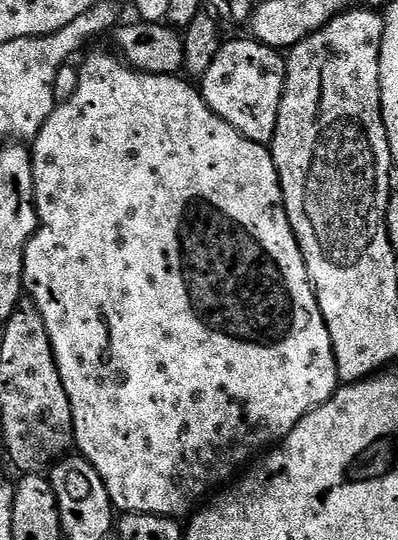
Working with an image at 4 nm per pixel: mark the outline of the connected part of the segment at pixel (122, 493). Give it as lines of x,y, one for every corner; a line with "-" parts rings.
96,52
93,56
86,57
84,65
81,63
78,68
78,90
74,90
74,98
70,98
65,104
57,104
56,109
50,114
50,118
40,127
40,133
31,141
32,177
36,191
36,219
42,230
33,234
32,241
28,243
28,249
24,251
24,282
27,295
36,303
46,322
46,330
50,334
50,342
56,355
56,365
60,371
62,386
66,386
66,398
70,398
70,410
76,431
75,447
78,449
79,455
88,460
90,466
94,466
94,470
98,470
98,474
112,499
113,509
119,510
121,513
145,512
155,516
180,518
183,512
185,514
191,513
209,495
207,492
215,484
221,483
220,485
223,485
225,482
231,481
245,467
243,464
251,456
257,455
256,457
259,457
265,450
279,444
284,437
290,434
292,427
305,414
313,412
317,406
326,403
336,393
338,387
336,359
332,353
330,330
322,318
322,310
316,301
316,292
312,288
311,280
308,279
308,267
304,261
304,255
298,246
295,234
292,233
292,227
284,209
284,195
280,189
278,170
272,161
271,151
265,145
244,139
244,135
238,130
234,130
234,126
230,126
230,122
226,122
221,116
214,114
210,105
204,101
203,95
197,89
195,92
187,84
187,82
189,83
187,79
180,80
179,75
159,76
149,72
139,72
137,68
125,63
119,55
116,56
111,56
108,52

